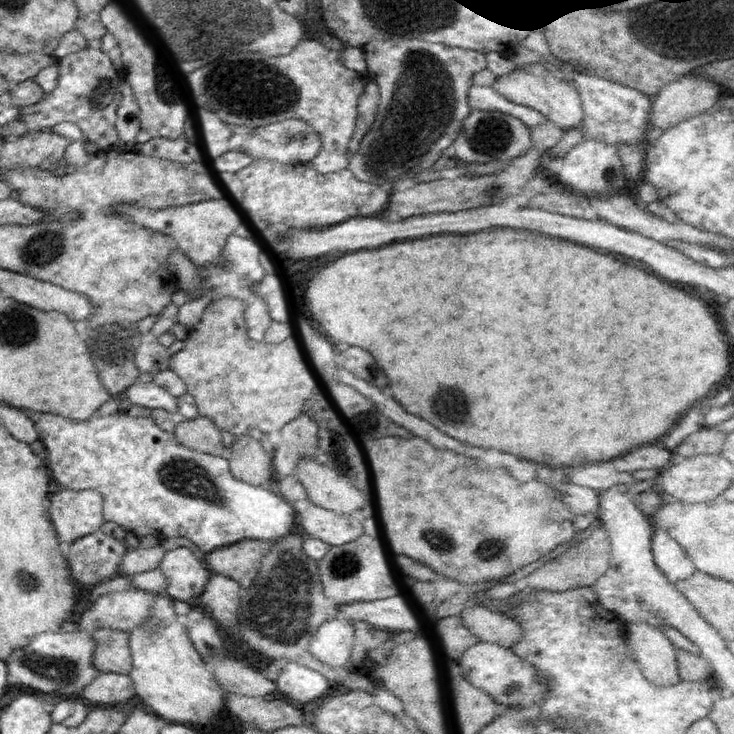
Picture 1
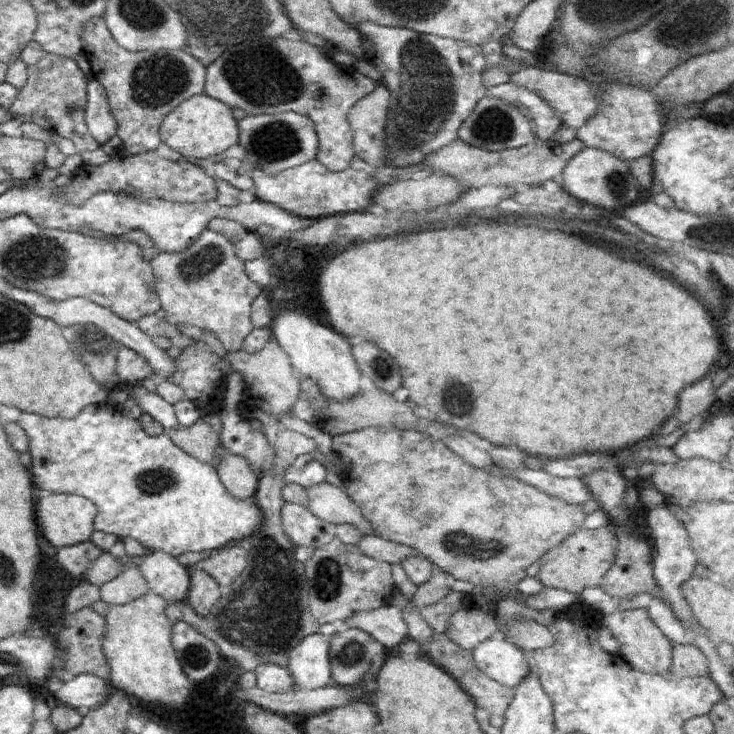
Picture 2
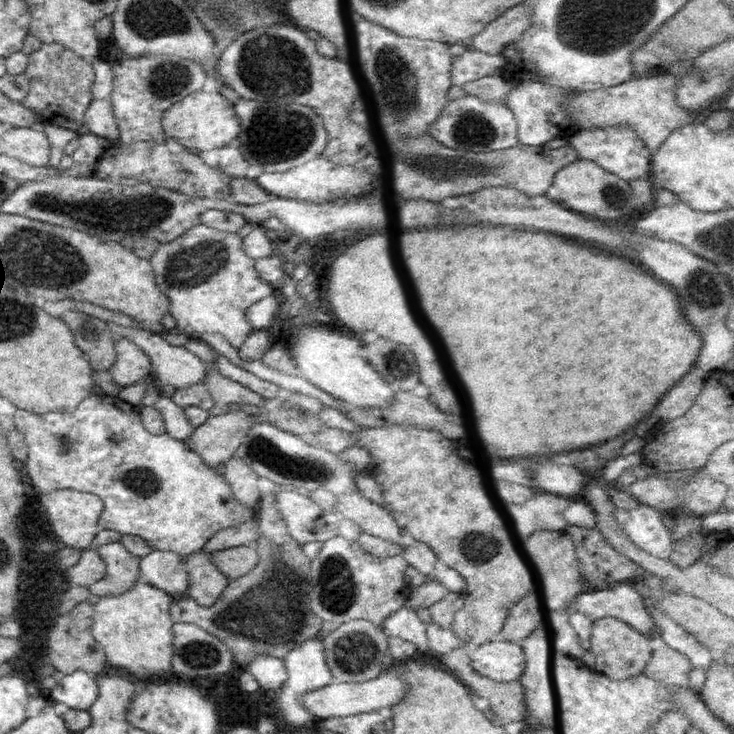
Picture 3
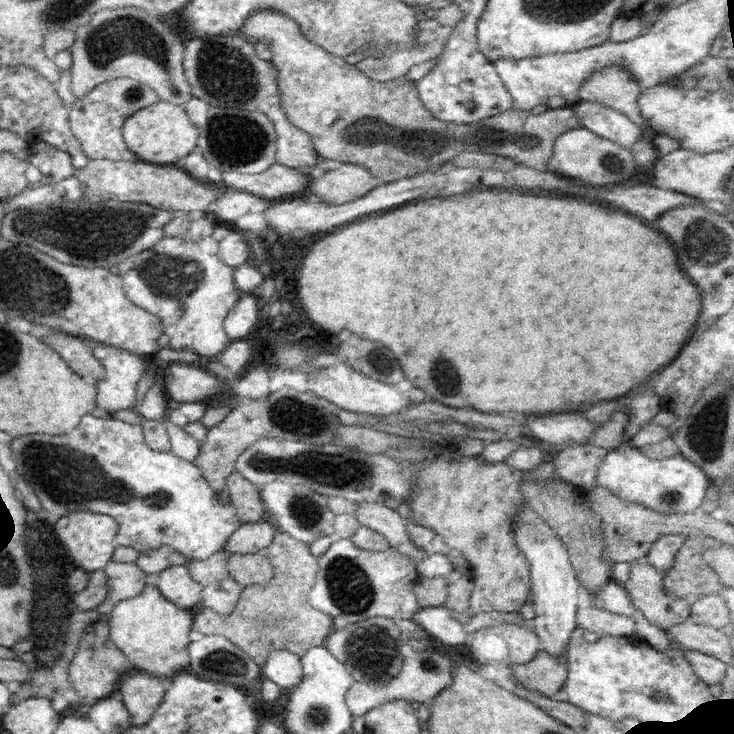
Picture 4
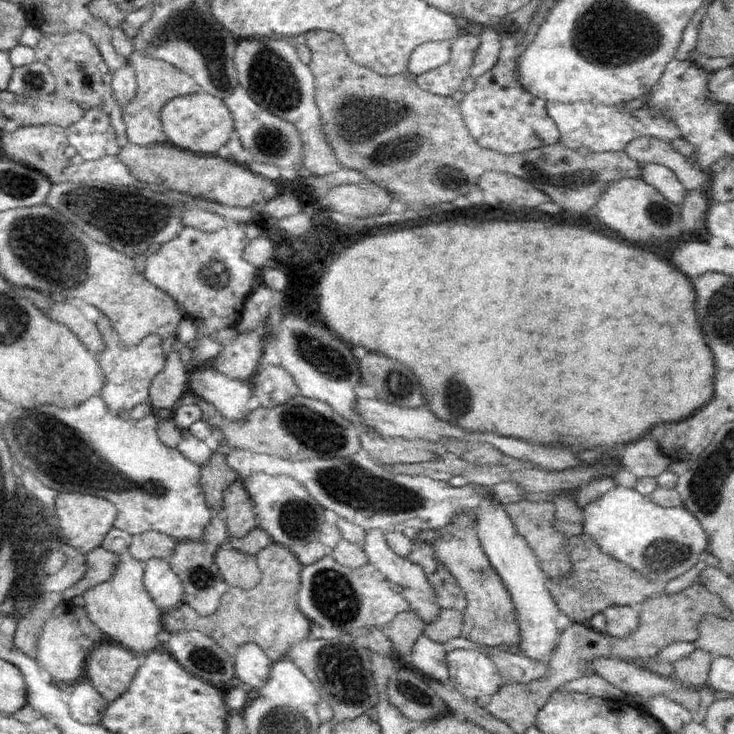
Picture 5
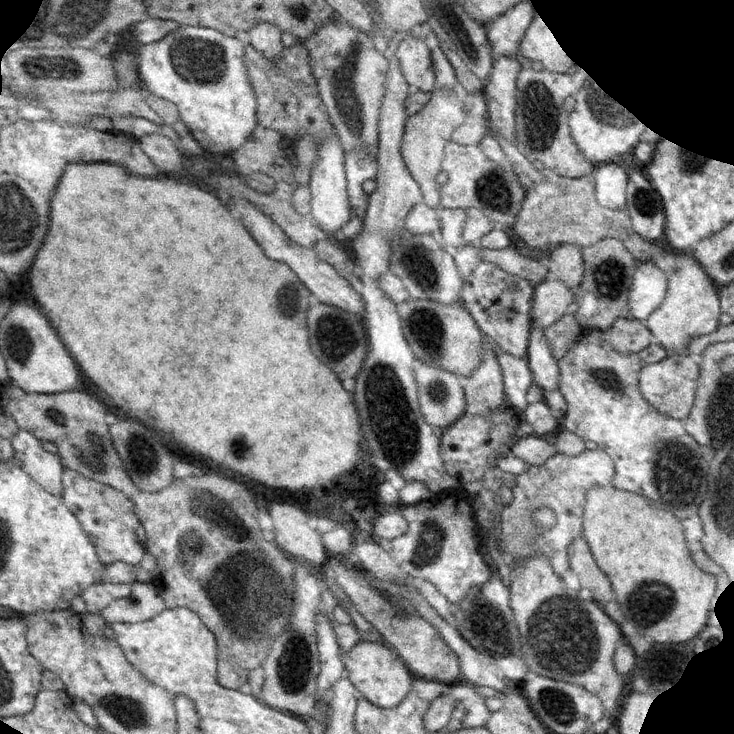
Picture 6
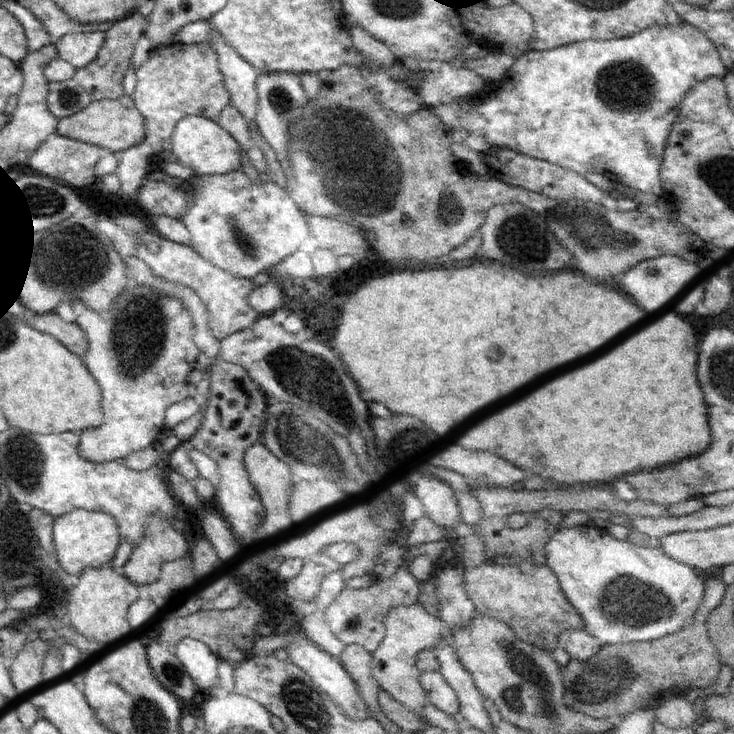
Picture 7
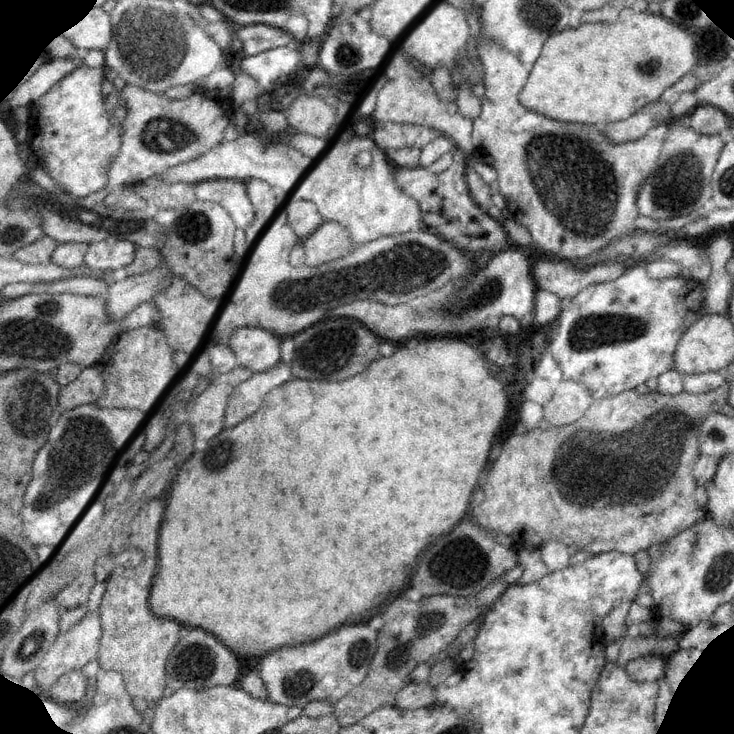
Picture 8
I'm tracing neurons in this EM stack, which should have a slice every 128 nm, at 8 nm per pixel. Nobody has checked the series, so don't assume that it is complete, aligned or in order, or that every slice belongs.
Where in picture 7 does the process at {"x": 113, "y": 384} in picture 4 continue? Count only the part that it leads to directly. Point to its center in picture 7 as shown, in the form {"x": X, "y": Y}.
{"x": 140, "y": 353}

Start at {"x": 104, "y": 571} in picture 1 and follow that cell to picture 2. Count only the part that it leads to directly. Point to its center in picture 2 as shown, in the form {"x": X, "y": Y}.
{"x": 76, "y": 560}

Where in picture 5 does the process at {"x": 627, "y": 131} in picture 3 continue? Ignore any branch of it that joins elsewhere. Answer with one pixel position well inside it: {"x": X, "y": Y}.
{"x": 661, "y": 178}

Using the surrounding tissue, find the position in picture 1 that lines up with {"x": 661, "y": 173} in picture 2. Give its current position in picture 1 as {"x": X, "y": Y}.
{"x": 657, "y": 175}

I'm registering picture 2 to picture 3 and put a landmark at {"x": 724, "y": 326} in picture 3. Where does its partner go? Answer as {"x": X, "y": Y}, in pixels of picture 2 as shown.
{"x": 733, "y": 323}

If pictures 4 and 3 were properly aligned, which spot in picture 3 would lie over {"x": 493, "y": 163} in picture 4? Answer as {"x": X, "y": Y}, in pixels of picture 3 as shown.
{"x": 493, "y": 195}

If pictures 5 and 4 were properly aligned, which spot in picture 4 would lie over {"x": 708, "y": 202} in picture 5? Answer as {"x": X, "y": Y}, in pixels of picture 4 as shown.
{"x": 668, "y": 148}

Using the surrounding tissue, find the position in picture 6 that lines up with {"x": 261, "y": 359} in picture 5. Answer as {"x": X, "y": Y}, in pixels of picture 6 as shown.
{"x": 438, "y": 429}

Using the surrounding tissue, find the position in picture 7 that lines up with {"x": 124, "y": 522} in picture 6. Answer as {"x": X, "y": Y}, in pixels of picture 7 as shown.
{"x": 512, "y": 176}

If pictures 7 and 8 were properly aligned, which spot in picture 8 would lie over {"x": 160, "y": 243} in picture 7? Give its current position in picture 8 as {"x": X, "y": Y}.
{"x": 638, "y": 259}

